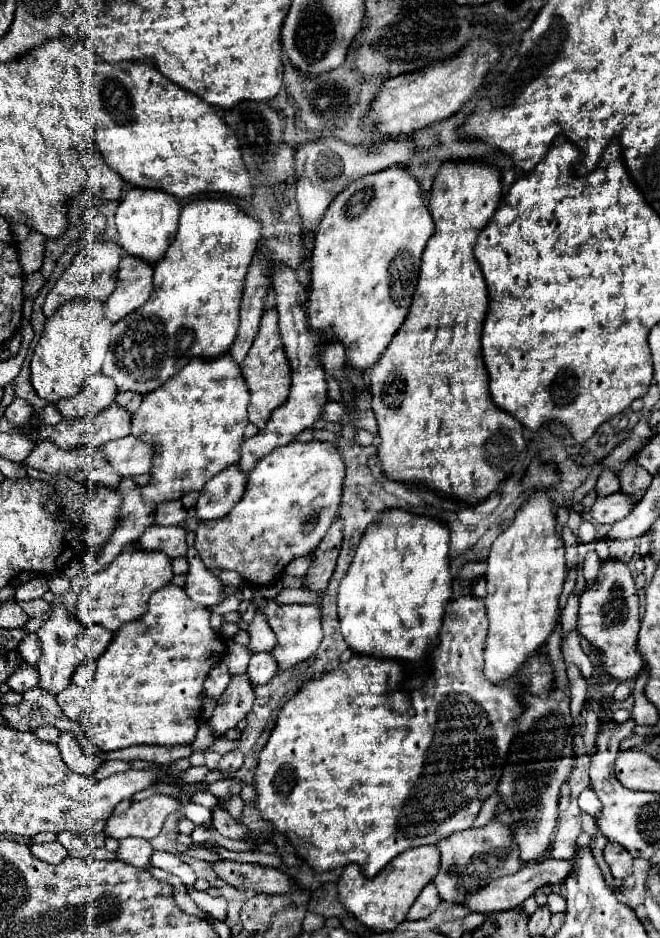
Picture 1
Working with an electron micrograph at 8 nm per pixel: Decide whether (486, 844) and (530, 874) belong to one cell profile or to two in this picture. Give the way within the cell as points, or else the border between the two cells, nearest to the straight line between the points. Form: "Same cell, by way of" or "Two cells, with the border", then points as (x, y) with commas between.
Two cells, with the border (461, 905), (469, 893), (477, 892), (480, 888), (486, 887), (489, 881), (493, 879), (520, 872), (525, 864)

